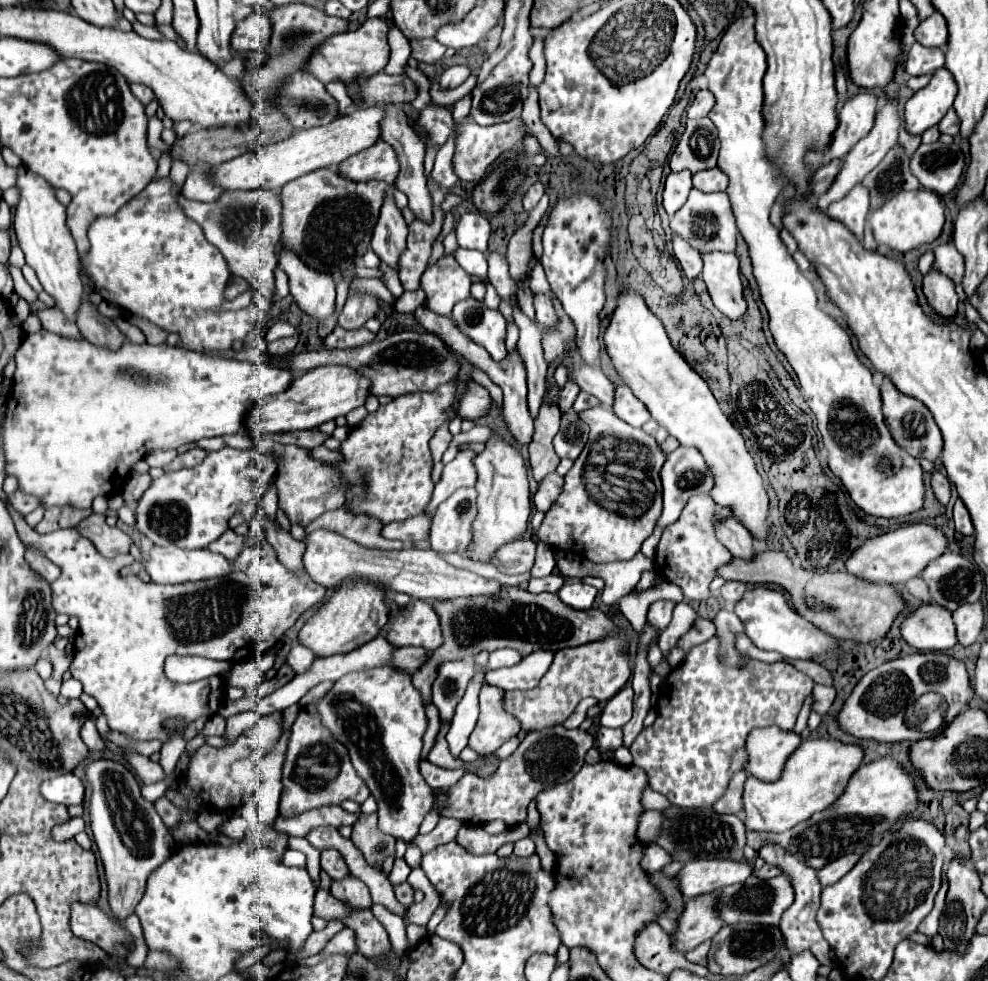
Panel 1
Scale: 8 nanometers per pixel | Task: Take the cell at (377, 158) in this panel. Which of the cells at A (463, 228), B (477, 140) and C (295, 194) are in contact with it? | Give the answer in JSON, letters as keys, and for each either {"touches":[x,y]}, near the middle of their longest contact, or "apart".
{"A":"apart","B":"apart","C":{"touches":[363,181]}}

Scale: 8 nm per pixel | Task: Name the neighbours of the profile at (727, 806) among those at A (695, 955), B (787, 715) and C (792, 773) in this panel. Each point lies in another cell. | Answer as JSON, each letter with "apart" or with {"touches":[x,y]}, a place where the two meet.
{"A":"apart","B":{"touches":[726,786]},"C":{"touches":[742,794]}}

